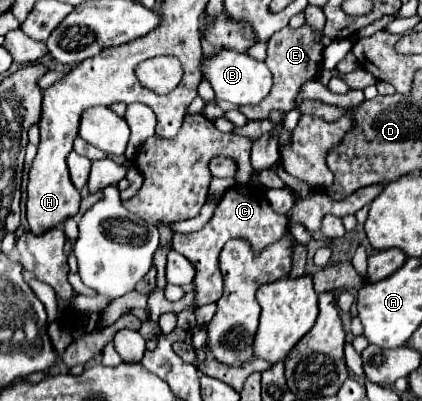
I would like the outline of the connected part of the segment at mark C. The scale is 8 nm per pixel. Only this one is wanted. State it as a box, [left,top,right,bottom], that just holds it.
[172,184,288,306]

